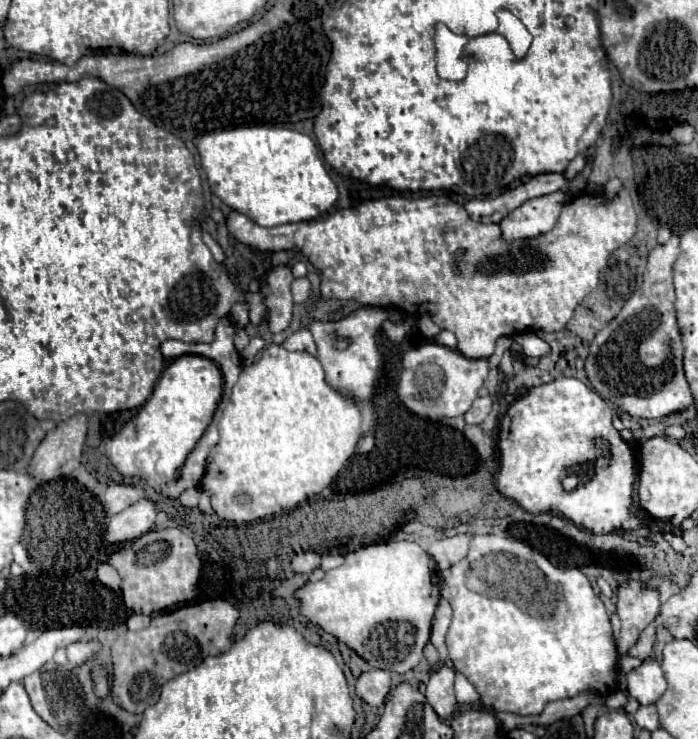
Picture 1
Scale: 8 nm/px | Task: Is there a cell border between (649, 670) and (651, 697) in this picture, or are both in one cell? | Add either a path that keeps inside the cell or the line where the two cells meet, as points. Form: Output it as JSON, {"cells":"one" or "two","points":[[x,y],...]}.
{"cells":"one","points":[[649,684]]}

